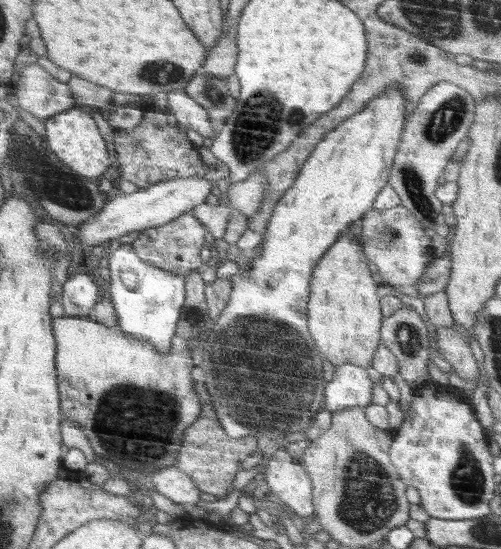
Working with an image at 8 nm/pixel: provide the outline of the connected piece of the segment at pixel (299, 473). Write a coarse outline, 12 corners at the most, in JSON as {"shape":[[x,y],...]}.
{"shape":[[285,448],[272,454],[266,481],[297,517],[315,517],[311,480]]}

